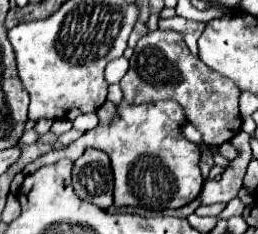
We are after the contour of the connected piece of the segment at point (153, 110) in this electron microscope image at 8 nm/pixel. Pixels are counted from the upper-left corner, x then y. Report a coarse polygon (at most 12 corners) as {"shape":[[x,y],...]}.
{"shape":[[175,101],[115,105],[107,125],[23,169],[109,155],[115,207],[179,209],[203,187]]}

